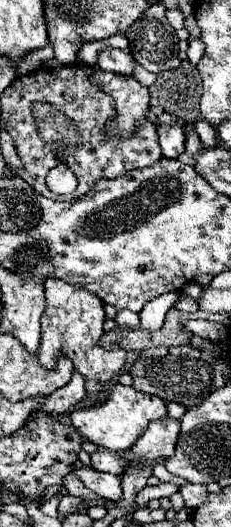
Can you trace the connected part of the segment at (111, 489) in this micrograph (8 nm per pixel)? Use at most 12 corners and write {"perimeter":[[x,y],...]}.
{"perimeter":[[84,468],[74,472],[84,486],[110,502],[122,500],[120,478]]}

